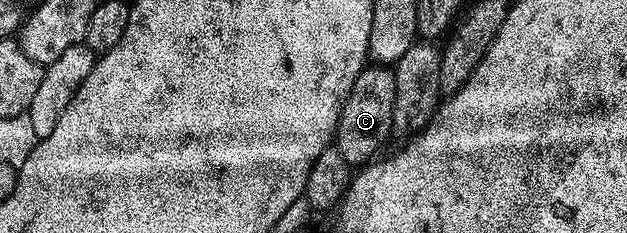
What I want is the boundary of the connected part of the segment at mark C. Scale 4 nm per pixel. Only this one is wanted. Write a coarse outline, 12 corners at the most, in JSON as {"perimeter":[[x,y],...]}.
{"perimeter":[[369,64],[342,107],[334,148],[363,167],[392,137],[395,72]]}

